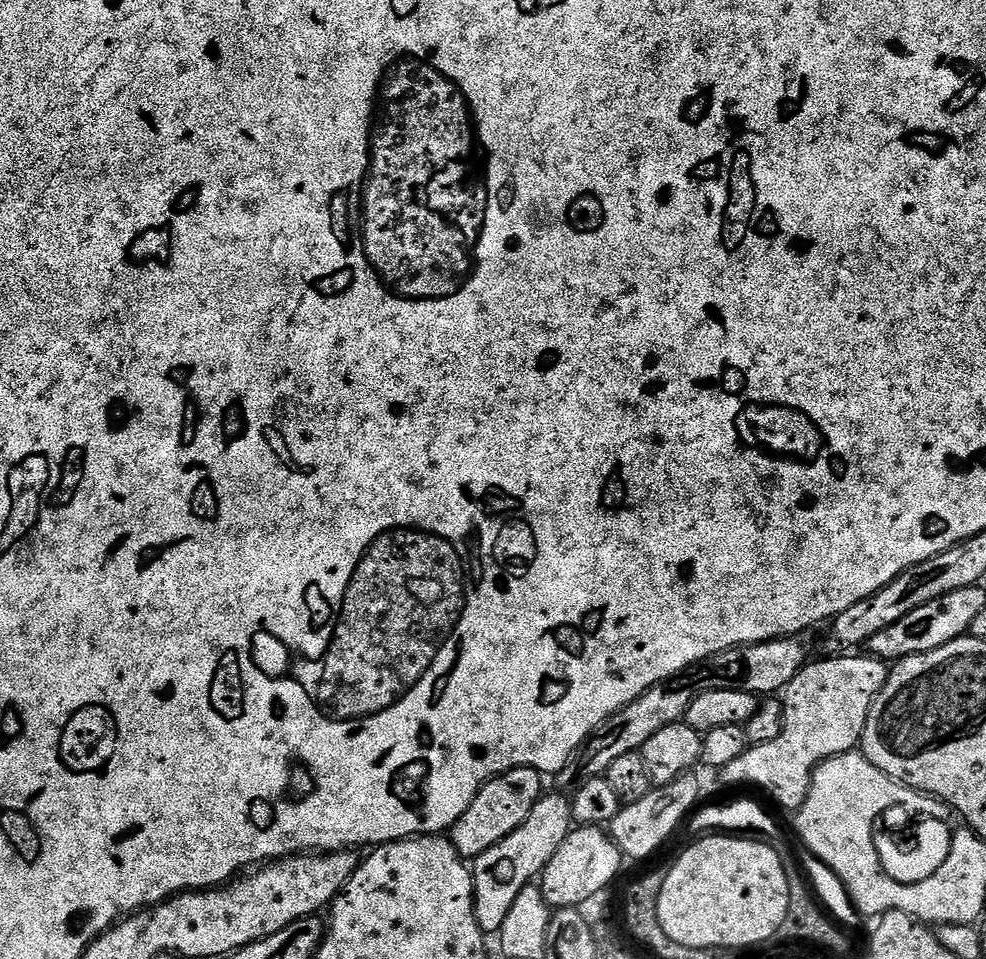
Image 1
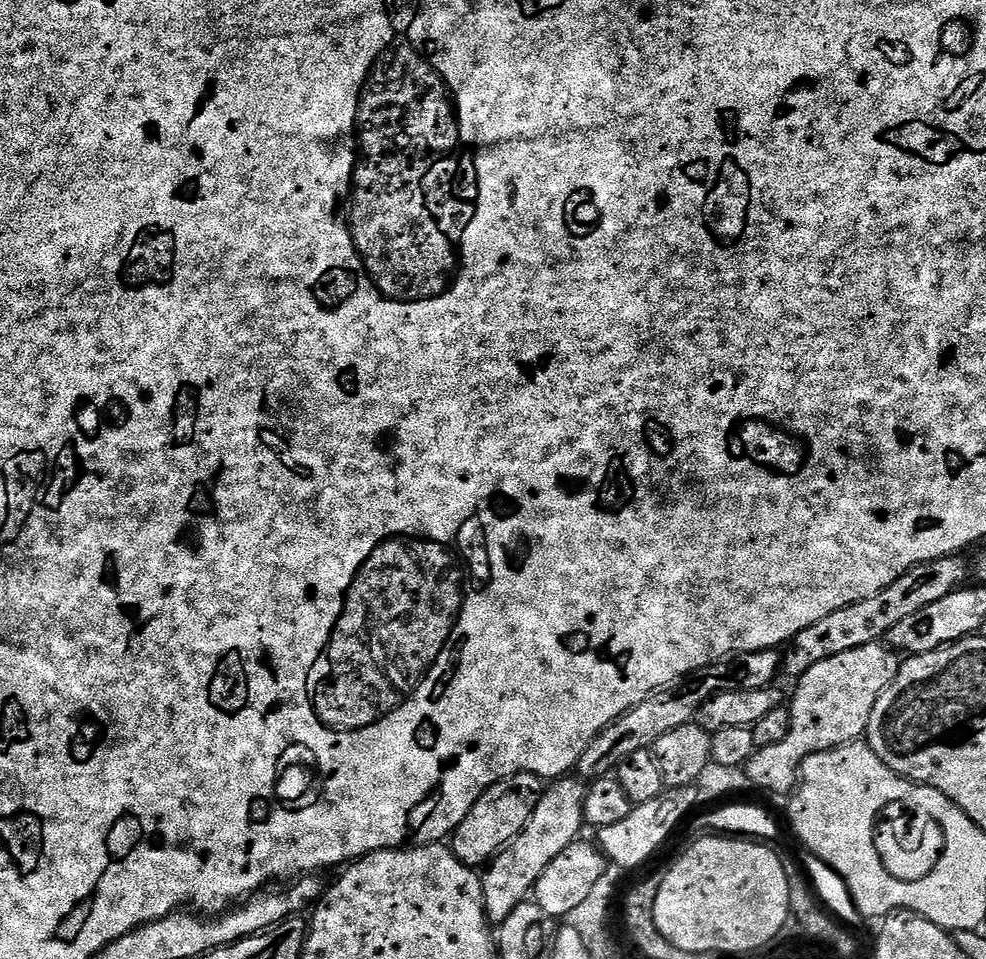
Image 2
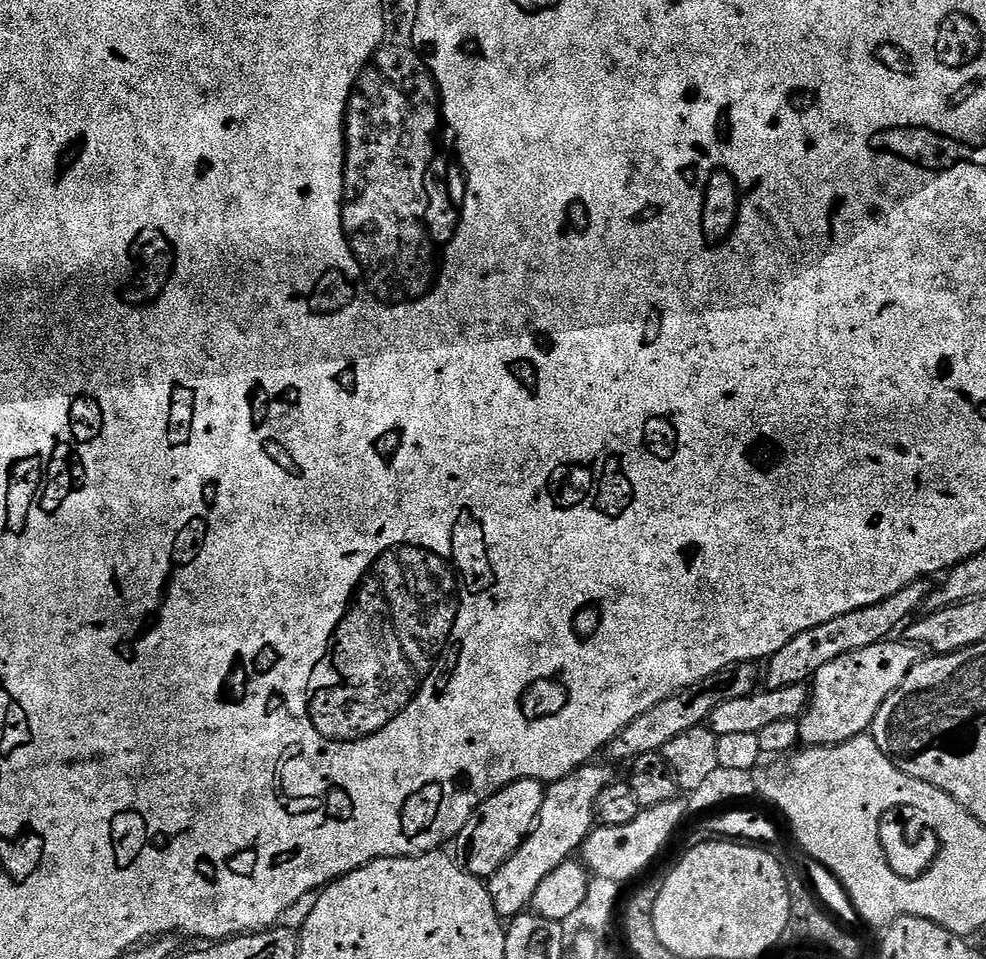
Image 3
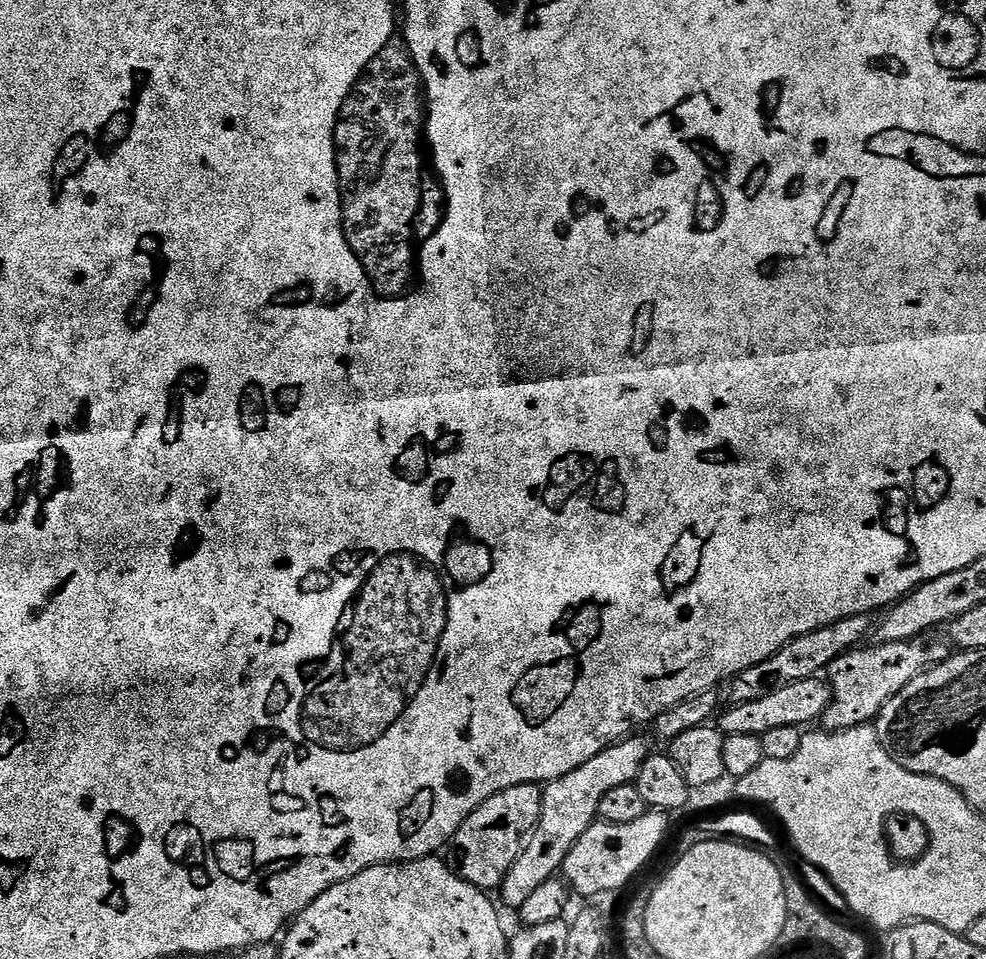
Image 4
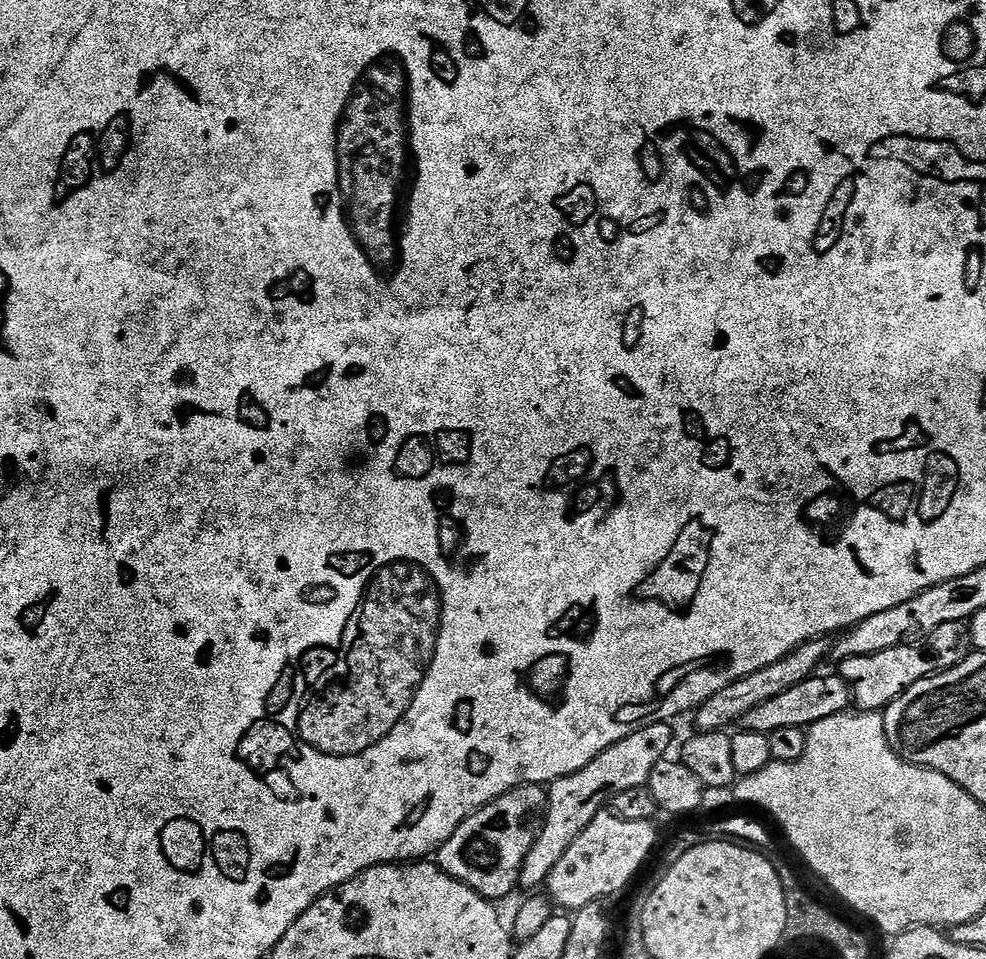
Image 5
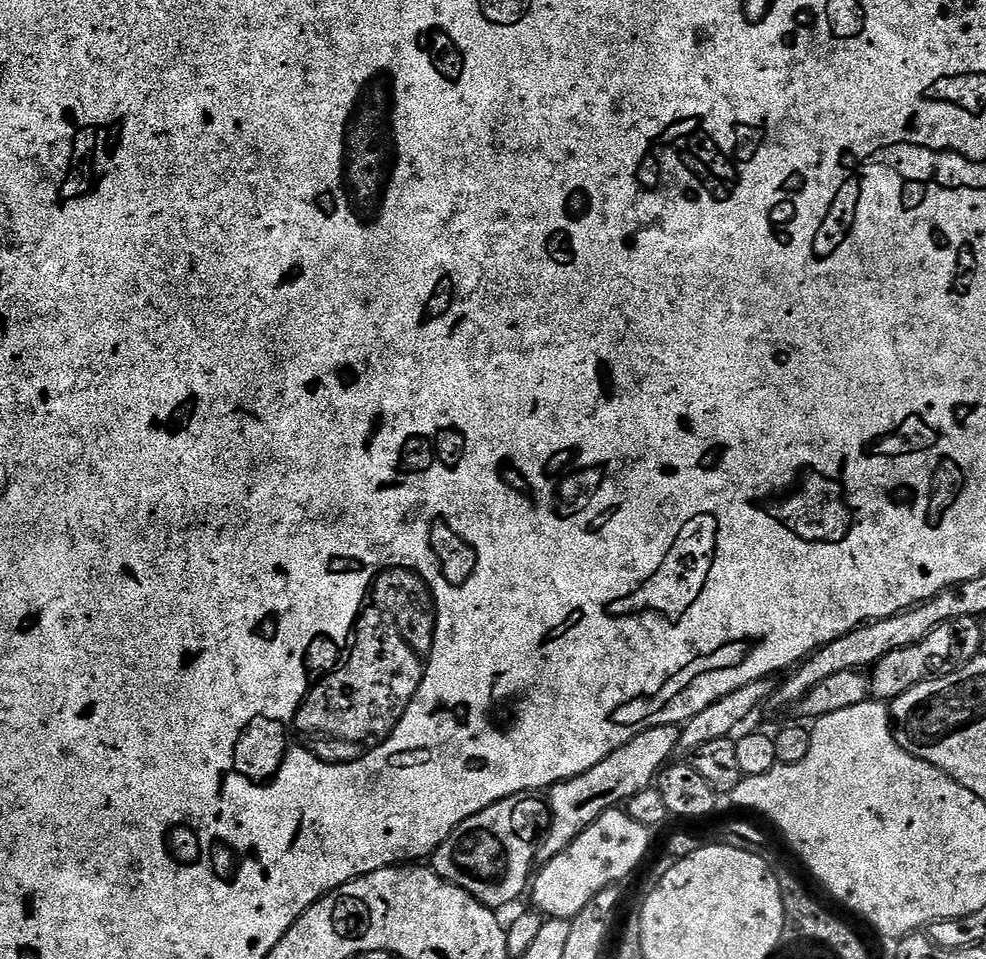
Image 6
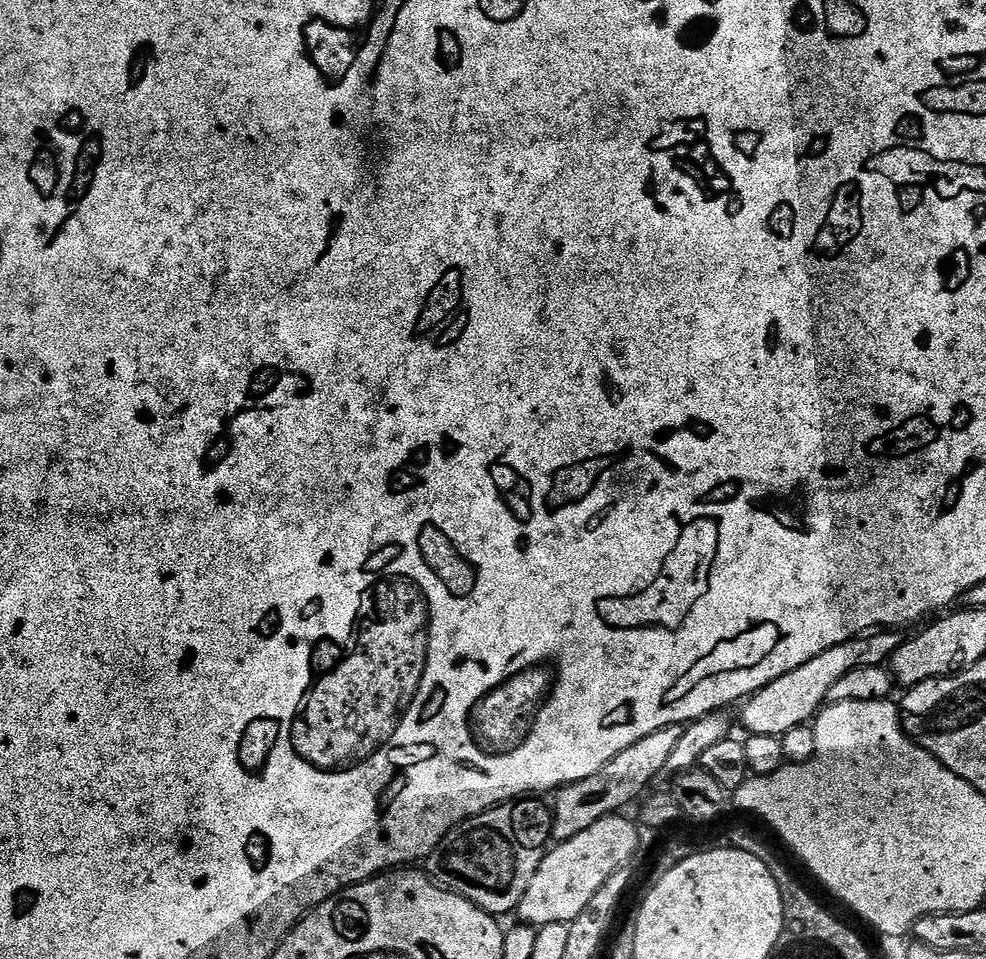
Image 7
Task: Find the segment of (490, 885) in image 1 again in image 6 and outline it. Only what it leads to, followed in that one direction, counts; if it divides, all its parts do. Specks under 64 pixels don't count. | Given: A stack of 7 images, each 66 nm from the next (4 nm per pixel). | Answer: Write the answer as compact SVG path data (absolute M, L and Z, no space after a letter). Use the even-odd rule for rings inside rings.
M677 725L654 726L602 758L598 766L552 785L546 796L548 807L552 809L552 821L540 841L539 863L543 865L562 854L562 850L566 850L566 846L570 846L570 842L574 842L574 838L578 838L578 834L582 834L582 830L606 810L623 805L634 794L653 787L661 768L675 757L672 755L677 755L679 742L680 728Z

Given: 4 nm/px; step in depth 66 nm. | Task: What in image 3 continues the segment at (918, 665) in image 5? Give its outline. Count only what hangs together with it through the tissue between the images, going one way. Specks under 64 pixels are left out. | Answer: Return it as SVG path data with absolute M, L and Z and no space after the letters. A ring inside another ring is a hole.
M889 638L866 650L854 650L826 662L810 681L810 695L804 715L799 717L800 741L804 746L825 748L827 744L841 744L871 729L882 702L902 686L902 678L922 658L921 649L903 639Z

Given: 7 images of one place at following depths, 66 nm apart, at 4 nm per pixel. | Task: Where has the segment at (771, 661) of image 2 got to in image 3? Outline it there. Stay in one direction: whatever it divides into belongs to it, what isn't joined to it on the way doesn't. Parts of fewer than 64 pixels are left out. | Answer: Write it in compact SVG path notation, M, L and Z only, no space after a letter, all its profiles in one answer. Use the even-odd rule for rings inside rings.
M752 662L734 664L730 668L718 670L718 674L714 674L710 678L702 678L702 682L698 682L694 686L683 688L681 692L676 692L670 698L658 702L658 706L650 706L650 710L646 710L646 714L634 718L634 722L630 722L630 726L626 726L626 730L619 732L604 747L603 759L609 765L617 766L616 764L622 763L623 760L631 762L642 754L663 753L664 747L673 738L678 738L678 734L691 728L701 727L707 721L708 715L718 706L722 706L722 702L730 702L730 698L751 696L753 692L757 691L758 668L757 672L756 668L757 665Z

